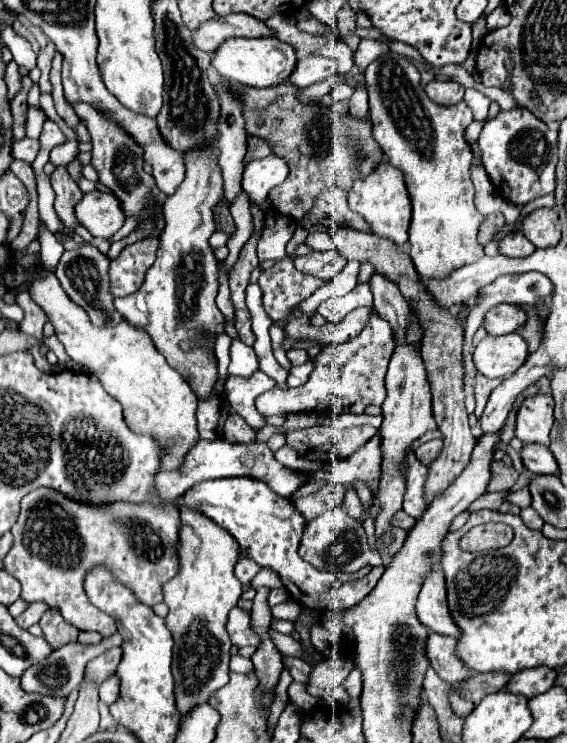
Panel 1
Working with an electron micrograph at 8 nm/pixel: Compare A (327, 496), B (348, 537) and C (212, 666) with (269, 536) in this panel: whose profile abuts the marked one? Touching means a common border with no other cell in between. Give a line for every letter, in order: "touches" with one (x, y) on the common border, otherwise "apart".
A: touches (300, 511)
B: touches (299, 546)
C: touches (215, 523)

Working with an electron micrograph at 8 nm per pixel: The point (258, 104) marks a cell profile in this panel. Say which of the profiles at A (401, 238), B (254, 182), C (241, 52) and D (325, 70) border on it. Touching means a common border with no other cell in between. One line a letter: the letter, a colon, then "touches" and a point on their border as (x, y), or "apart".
A: touches (365, 177)
B: touches (287, 174)
C: touches (260, 87)
D: touches (294, 85)

